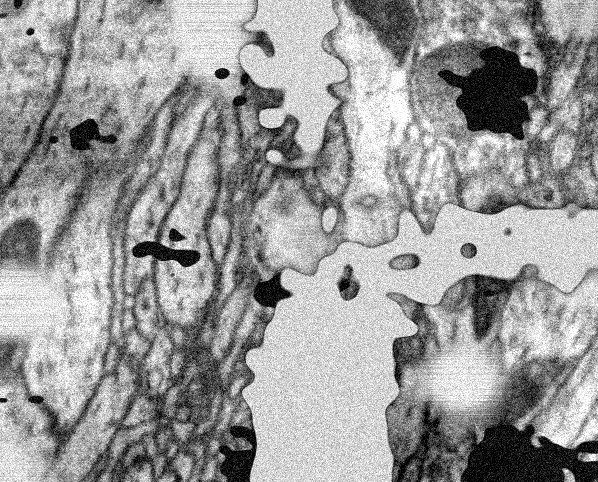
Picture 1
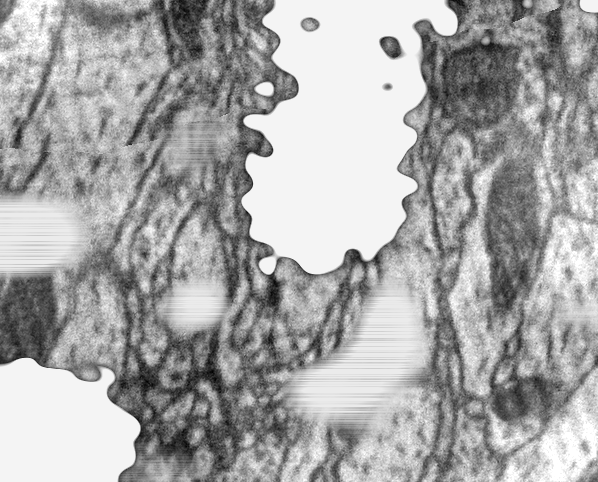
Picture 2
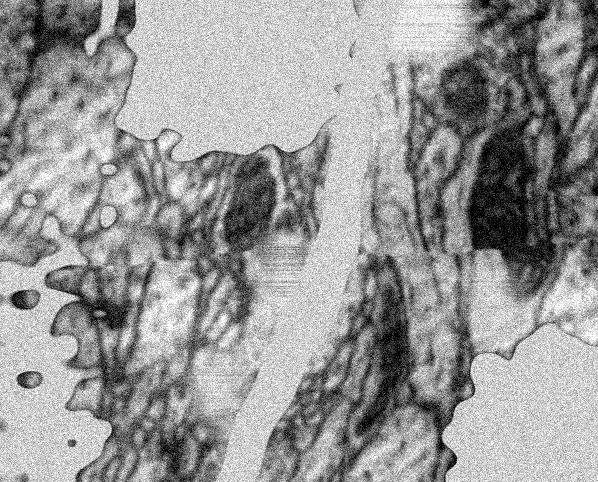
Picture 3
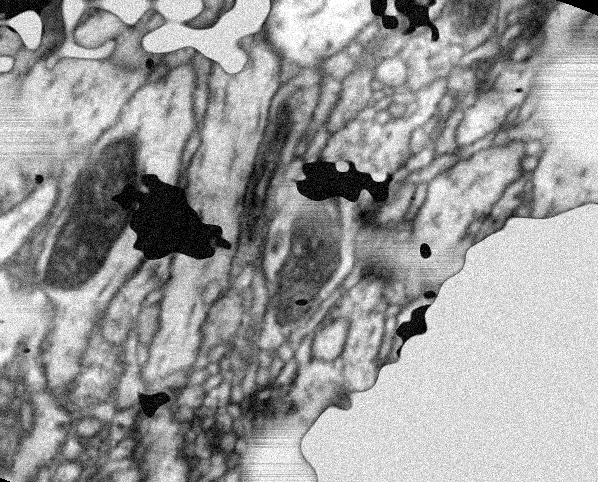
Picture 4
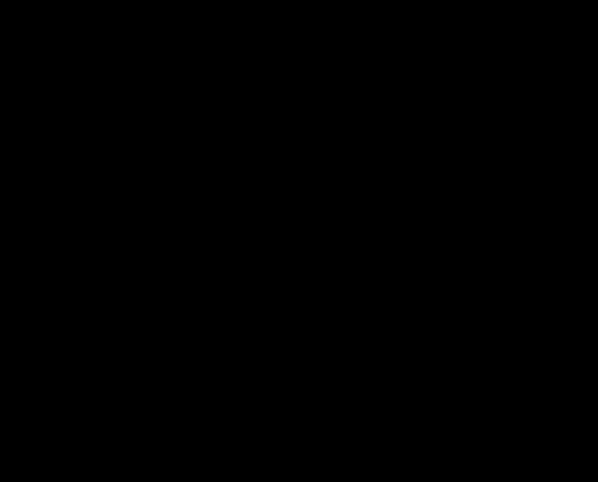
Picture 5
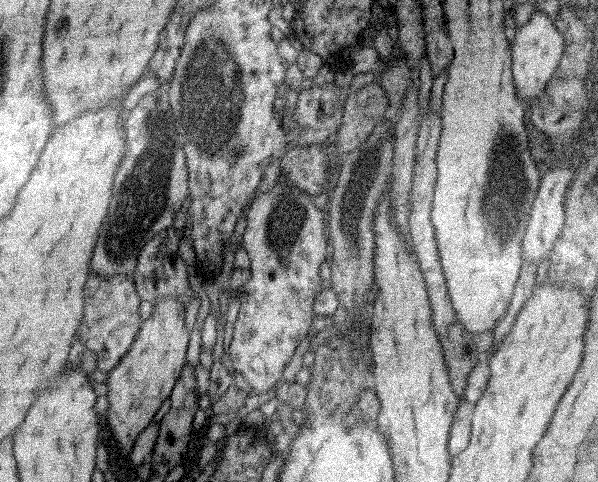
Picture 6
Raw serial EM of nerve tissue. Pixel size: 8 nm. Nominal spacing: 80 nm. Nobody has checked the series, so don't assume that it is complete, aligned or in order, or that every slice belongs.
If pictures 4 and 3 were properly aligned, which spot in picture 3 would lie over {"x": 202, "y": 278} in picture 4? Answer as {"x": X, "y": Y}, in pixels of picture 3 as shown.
{"x": 380, "y": 180}

